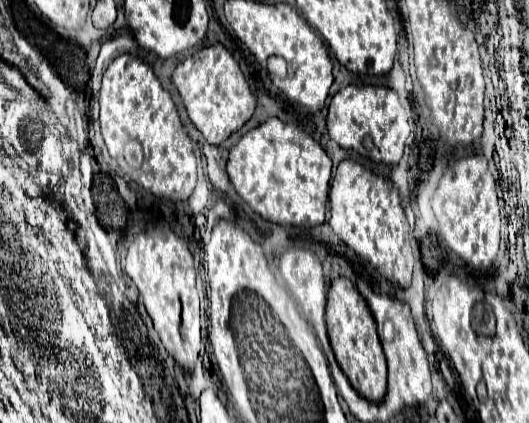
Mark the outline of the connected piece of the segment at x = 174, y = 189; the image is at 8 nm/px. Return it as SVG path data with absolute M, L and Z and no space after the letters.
M129 53L117 57L101 83L101 135L109 155L143 189L171 201L185 201L197 183L197 161L191 139L183 133L171 95L161 87L153 69Z

